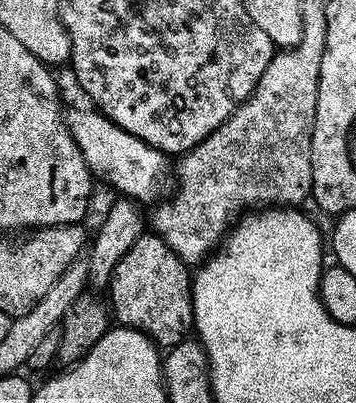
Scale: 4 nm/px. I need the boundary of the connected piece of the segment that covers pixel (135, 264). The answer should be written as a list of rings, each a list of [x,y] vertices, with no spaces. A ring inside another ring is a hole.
[[[144,232],[125,256],[121,256],[116,270],[112,272],[109,285],[110,313],[118,325],[141,332],[156,346],[176,346],[188,338],[195,324],[192,281],[192,271],[177,256],[177,252],[166,246],[158,234]]]

